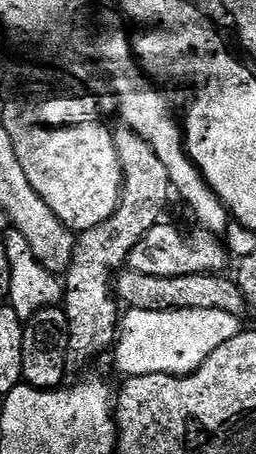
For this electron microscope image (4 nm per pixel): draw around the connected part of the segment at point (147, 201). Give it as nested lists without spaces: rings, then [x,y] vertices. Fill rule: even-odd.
[[[117,126],[112,129],[115,150],[119,154],[119,166],[123,174],[121,183],[121,204],[99,226],[91,230],[80,233],[76,237],[73,246],[73,262],[69,266],[69,271],[63,276],[63,309],[66,318],[69,319],[70,348],[67,350],[66,362],[70,373],[81,372],[96,356],[101,356],[114,347],[117,329],[119,327],[119,301],[115,295],[114,280],[115,274],[126,267],[131,250],[135,250],[139,238],[147,234],[155,225],[162,223],[165,207],[169,204],[169,192],[171,196],[171,185],[167,166],[159,162],[159,154],[147,146],[147,142],[140,140],[134,132],[124,126]]]

